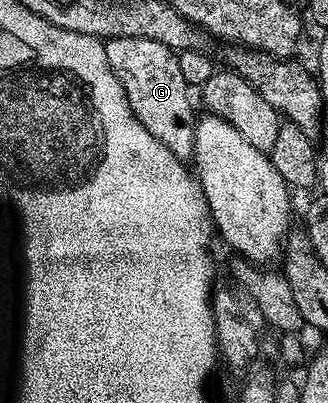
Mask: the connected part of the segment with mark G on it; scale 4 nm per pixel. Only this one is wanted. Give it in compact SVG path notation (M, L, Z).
M109 38L106 39L105 49L111 71L119 77L137 120L141 120L147 131L169 148L172 155L180 160L188 159L194 153L197 114L191 111L191 102L187 99L189 87L185 76L181 76L176 51L148 38Z

